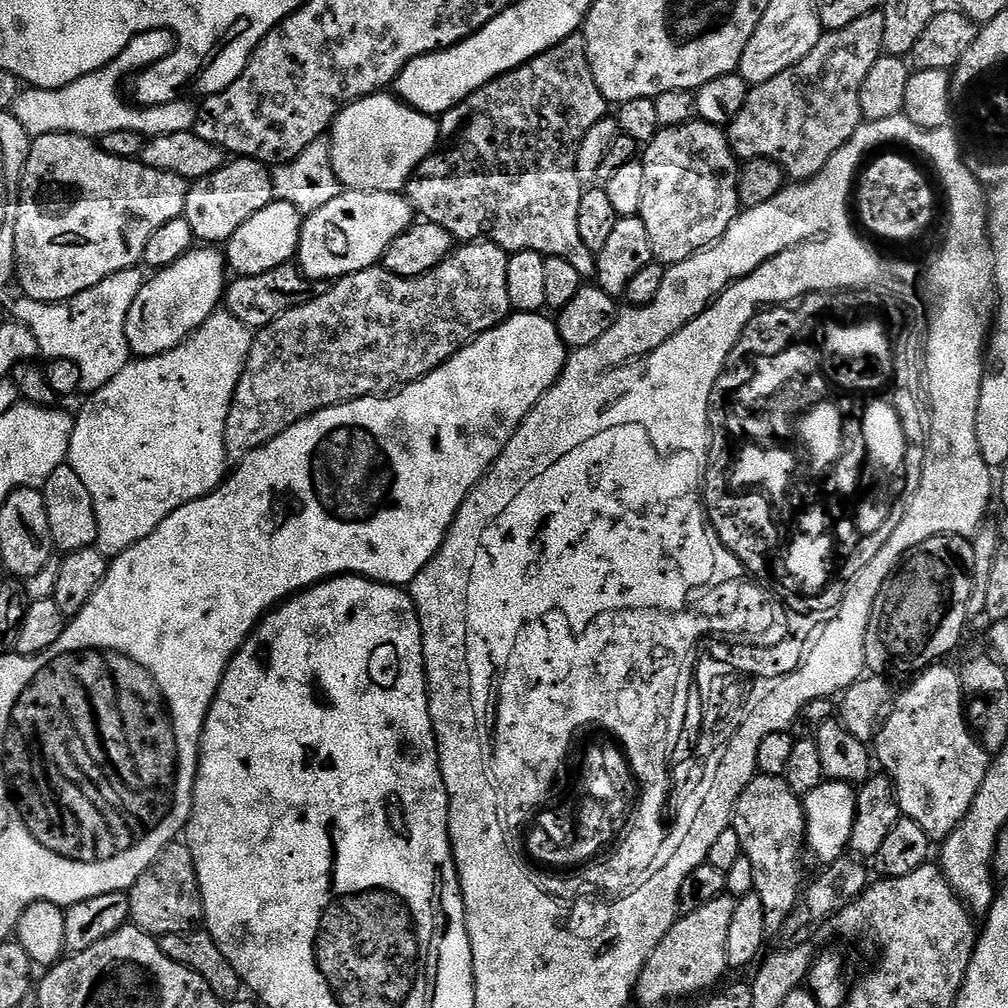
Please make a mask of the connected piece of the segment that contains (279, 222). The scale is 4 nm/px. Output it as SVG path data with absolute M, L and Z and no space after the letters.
M273 200L266 210L258 210L254 218L242 222L238 230L226 241L226 264L236 276L266 274L278 266L293 261L300 250L300 232L304 229L305 217L290 202Z

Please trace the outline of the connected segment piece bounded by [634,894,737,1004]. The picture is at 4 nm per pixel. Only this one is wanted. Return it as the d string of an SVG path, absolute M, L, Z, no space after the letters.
M725 894L714 898L714 902L706 902L706 906L698 910L683 913L674 926L670 926L666 938L654 946L654 954L650 954L636 983L635 999L644 1004L664 1004L667 1000L692 996L703 988L715 989L725 979L724 972L729 971L726 937L730 921L734 919L736 902L737 897Z

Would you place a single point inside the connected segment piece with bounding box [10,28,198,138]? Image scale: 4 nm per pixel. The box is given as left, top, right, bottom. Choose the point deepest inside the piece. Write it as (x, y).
(92, 106)

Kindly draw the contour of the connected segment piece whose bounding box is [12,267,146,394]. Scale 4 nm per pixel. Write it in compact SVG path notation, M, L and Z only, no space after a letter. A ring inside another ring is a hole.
M139 267L127 268L118 274L110 274L98 286L90 286L72 300L63 300L60 304L47 304L32 300L26 295L13 306L15 323L25 324L38 338L40 356L49 360L69 360L82 370L81 389L85 393L97 392L110 378L114 378L130 362L128 343L126 342L126 314L138 298L146 279Z

